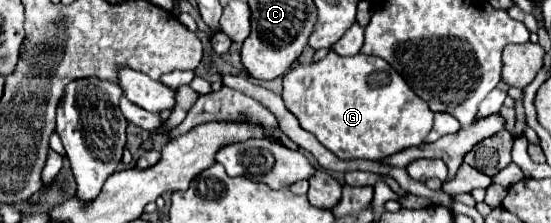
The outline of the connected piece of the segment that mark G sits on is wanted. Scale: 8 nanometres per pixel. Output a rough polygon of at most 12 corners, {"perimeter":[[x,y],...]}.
{"perimeter":[[379,57],[299,65],[281,93],[339,159],[421,145],[433,111]]}

